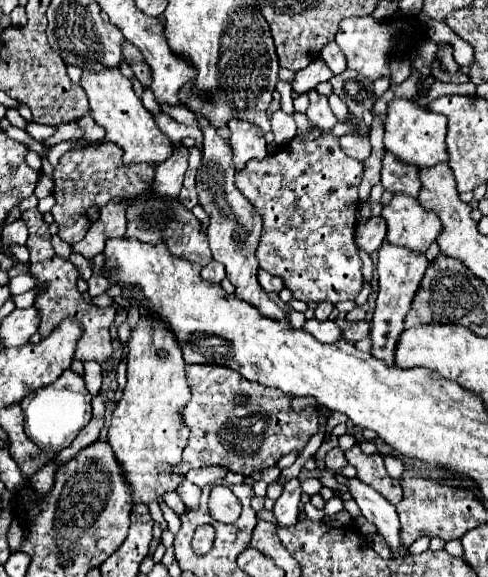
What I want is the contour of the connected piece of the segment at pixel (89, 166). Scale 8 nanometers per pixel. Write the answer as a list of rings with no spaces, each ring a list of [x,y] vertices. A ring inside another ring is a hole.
[[[103,142],[101,146],[93,148],[83,148],[83,150],[69,150],[61,156],[59,164],[53,170],[53,180],[55,180],[55,206],[51,210],[57,226],[59,226],[59,236],[67,244],[75,244],[81,240],[89,226],[91,220],[87,218],[87,210],[91,206],[103,208],[109,200],[113,198],[123,198],[127,202],[127,232],[125,238],[137,238],[141,242],[165,242],[169,252],[175,254],[177,258],[187,258],[189,262],[197,262],[205,266],[211,260],[211,250],[207,244],[205,234],[201,232],[199,220],[189,212],[179,200],[171,200],[165,196],[157,196],[151,186],[155,178],[155,166],[143,166],[139,168],[127,168],[123,166],[123,150],[115,146],[113,142]]]

